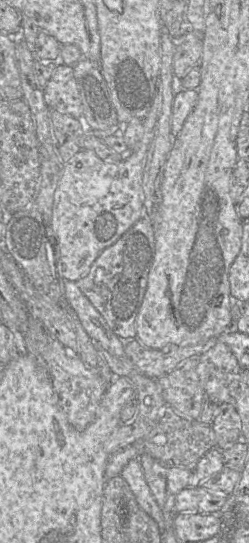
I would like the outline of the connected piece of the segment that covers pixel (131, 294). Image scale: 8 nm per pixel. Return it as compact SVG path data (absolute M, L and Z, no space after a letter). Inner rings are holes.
M149 216L140 218L113 245L104 249L88 273L75 283L122 340L136 339L136 318L155 256L155 237Z

